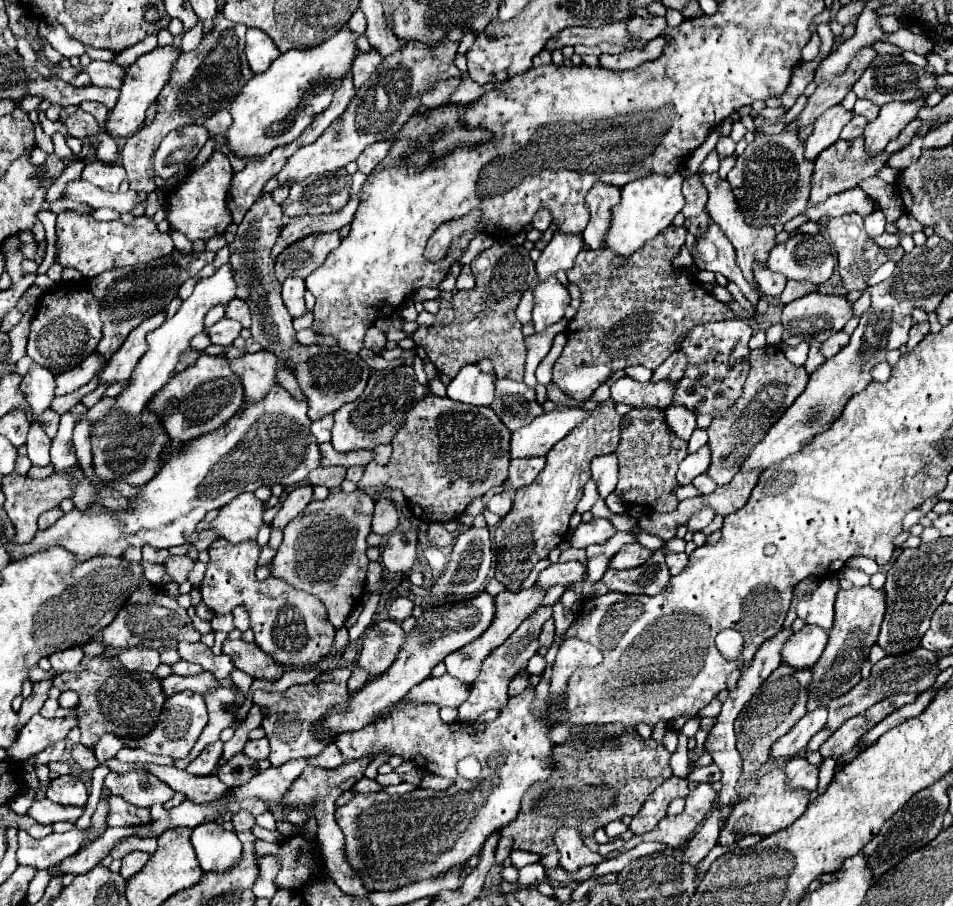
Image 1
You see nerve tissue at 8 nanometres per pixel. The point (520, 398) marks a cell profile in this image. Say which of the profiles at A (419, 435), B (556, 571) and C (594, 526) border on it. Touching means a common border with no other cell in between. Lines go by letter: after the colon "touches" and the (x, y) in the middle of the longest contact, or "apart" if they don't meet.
A: touches (500, 418)
B: apart
C: apart

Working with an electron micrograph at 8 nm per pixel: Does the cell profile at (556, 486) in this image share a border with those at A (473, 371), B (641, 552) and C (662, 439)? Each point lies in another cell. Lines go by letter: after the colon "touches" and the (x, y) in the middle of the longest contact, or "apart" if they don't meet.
A: apart
B: apart
C: touches (619, 434)

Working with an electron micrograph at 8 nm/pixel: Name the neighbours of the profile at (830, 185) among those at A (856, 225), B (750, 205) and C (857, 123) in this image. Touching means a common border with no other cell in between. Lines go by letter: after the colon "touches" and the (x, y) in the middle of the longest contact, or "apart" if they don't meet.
A: apart
B: touches (810, 184)
C: touches (851, 138)

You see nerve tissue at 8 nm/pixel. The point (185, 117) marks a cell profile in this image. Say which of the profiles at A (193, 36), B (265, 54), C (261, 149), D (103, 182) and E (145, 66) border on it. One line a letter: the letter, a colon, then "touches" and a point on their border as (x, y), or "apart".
A: touches (194, 48)
B: touches (247, 61)
C: touches (241, 90)
D: touches (123, 168)
E: touches (168, 78)

